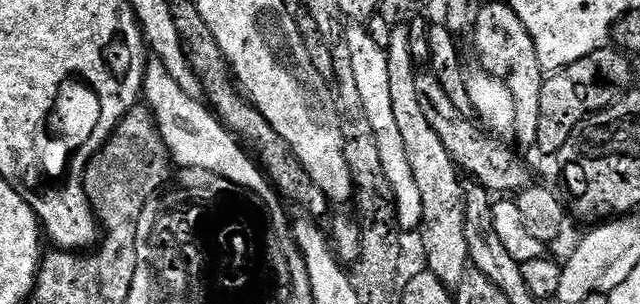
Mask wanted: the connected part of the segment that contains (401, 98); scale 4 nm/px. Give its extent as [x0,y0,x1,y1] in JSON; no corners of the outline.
[386,27,470,287]

